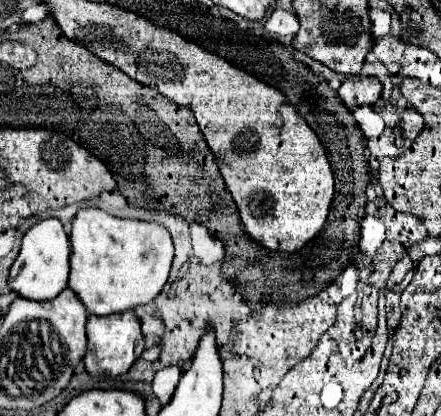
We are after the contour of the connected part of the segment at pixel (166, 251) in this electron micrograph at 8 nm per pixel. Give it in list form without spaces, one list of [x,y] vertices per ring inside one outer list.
[[[81,208],[73,220],[71,238],[71,274],[69,288],[81,298],[89,314],[107,316],[115,312],[133,310],[151,302],[169,278],[169,268],[173,262],[173,244],[171,234],[163,224],[145,222],[145,220],[127,220],[103,212],[101,208]]]

